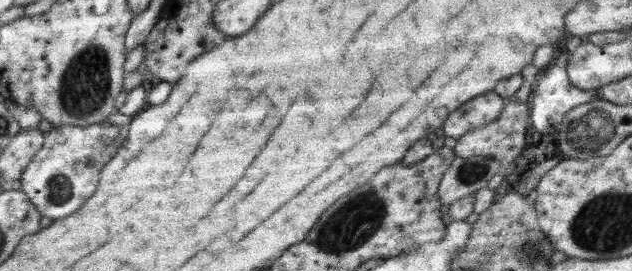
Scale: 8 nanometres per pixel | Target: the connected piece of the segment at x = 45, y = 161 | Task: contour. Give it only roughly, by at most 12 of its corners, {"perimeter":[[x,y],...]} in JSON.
{"perimeter":[[103,124],[63,125],[20,178],[43,217],[75,213],[97,187],[113,143]]}

